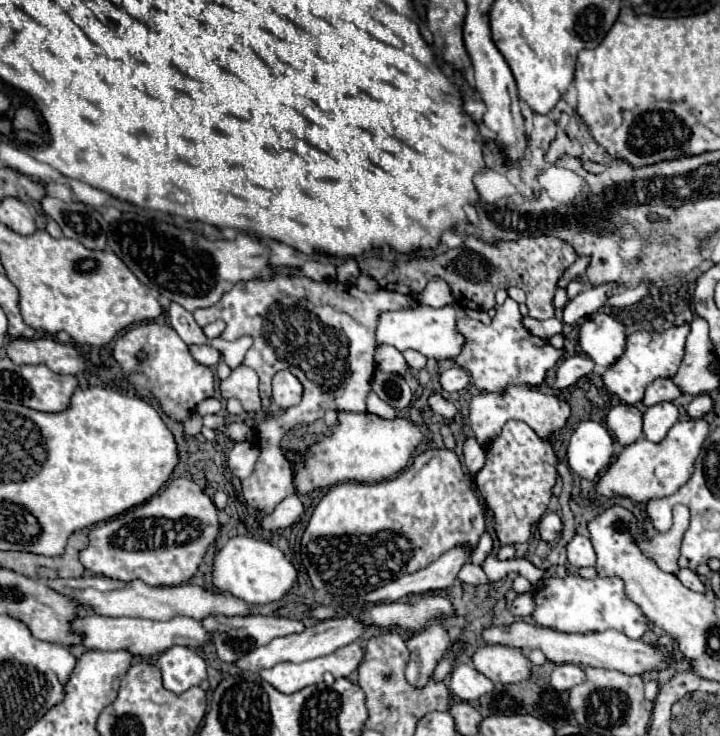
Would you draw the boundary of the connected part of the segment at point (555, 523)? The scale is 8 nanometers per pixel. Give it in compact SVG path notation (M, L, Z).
M546 512L540 522L538 522L538 532L542 536L542 540L550 542L550 540L558 540L560 532L562 532L562 520L556 512Z

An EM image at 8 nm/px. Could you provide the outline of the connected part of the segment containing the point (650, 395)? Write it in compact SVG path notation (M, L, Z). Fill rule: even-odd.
M660 378L660 380L654 380L646 392L644 392L644 400L642 404L644 406L654 406L658 402L672 402L674 398L678 398L682 392L678 390L678 386L672 384L672 380L668 378Z

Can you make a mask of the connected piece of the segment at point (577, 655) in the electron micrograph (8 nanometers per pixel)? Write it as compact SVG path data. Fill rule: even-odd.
M516 620L508 626L488 626L482 630L484 644L502 644L512 646L524 652L530 652L534 648L542 650L544 656L554 664L574 662L578 666L594 666L594 668L606 668L606 670L618 670L624 674L644 674L652 668L664 668L666 664L672 664L678 670L690 670L690 664L684 658L678 658L670 662L658 648L652 644L646 644L642 640L626 638L618 630L604 630L604 632L586 632L586 634L568 634L554 628L544 628L538 624L530 624L524 620Z

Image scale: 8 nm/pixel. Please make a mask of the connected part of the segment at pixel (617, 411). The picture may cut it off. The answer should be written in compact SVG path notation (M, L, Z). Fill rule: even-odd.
M614 406L606 416L606 426L620 446L630 446L642 436L642 412L634 406Z

